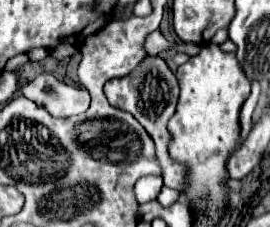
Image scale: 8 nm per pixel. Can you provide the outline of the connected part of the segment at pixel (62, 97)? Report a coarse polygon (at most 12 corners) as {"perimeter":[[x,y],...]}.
{"perimeter":[[50,73],[22,87],[54,117],[84,113],[90,95]]}

